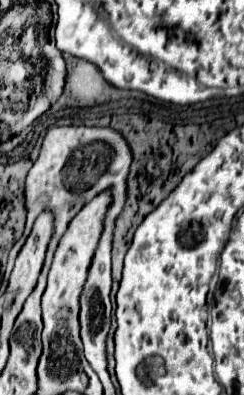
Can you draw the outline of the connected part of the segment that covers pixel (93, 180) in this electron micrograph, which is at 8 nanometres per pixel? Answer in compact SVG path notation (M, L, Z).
M63 126L49 128L39 158L25 178L25 206L27 220L31 222L45 210L55 218L73 218L89 200L103 190L119 190L121 180L127 178L133 154L111 128L87 128L87 126Z

